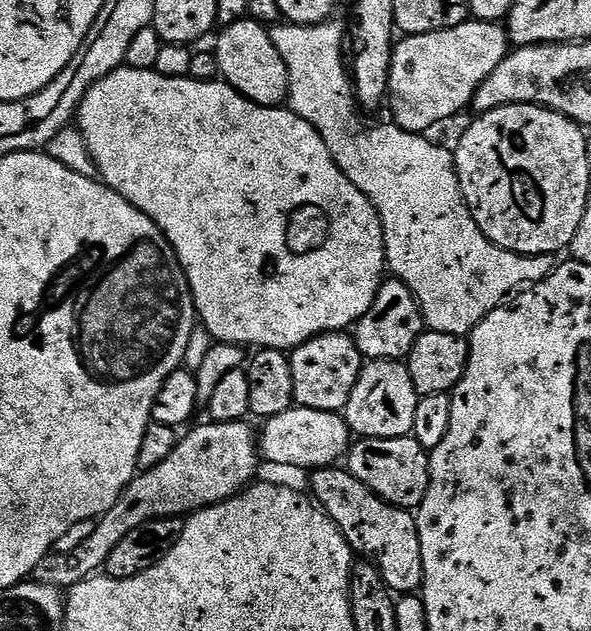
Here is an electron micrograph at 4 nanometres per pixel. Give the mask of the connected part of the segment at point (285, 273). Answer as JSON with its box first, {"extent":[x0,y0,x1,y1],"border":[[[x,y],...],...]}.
{"extent":[75,65,387,353],"border":[[[122,65],[116,67],[111,73],[107,73],[107,77],[95,81],[91,85],[91,89],[83,97],[81,106],[77,108],[75,125],[83,133],[83,137],[87,141],[87,149],[91,149],[91,157],[95,157],[95,165],[97,166],[100,182],[105,183],[112,191],[117,191],[119,197],[123,197],[131,205],[135,205],[135,209],[139,209],[147,217],[151,217],[151,221],[155,221],[157,228],[165,234],[167,241],[175,249],[177,260],[181,262],[181,268],[185,270],[185,276],[193,294],[193,306],[197,308],[199,323],[210,331],[216,342],[236,343],[246,349],[264,349],[266,351],[284,351],[289,353],[292,352],[294,347],[303,345],[309,339],[315,338],[316,335],[326,335],[329,331],[345,331],[352,328],[364,317],[367,309],[371,309],[371,301],[375,301],[375,297],[379,293],[381,284],[387,275],[385,238],[383,237],[383,225],[379,221],[379,213],[375,209],[375,205],[371,205],[371,201],[367,201],[367,197],[363,197],[363,193],[359,193],[359,189],[355,189],[355,185],[351,185],[351,181],[347,181],[347,177],[341,172],[339,165],[331,157],[331,153],[327,149],[327,145],[323,141],[321,134],[310,123],[303,121],[303,117],[299,117],[294,111],[290,111],[284,106],[264,107],[258,103],[252,103],[249,99],[244,99],[234,87],[230,87],[224,81],[206,81],[204,79],[191,79],[188,77],[176,79],[175,77],[161,75],[156,69],[148,71],[147,69],[135,69],[128,65]]]}

